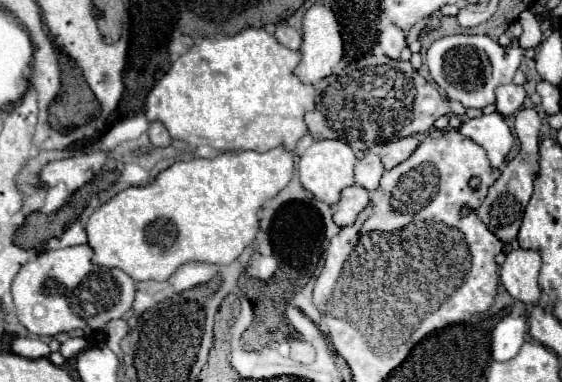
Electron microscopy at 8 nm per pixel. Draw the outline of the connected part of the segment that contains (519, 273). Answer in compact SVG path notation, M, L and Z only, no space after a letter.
M511 250L501 266L499 278L505 290L525 304L537 304L541 290L537 284L541 256L533 250Z

